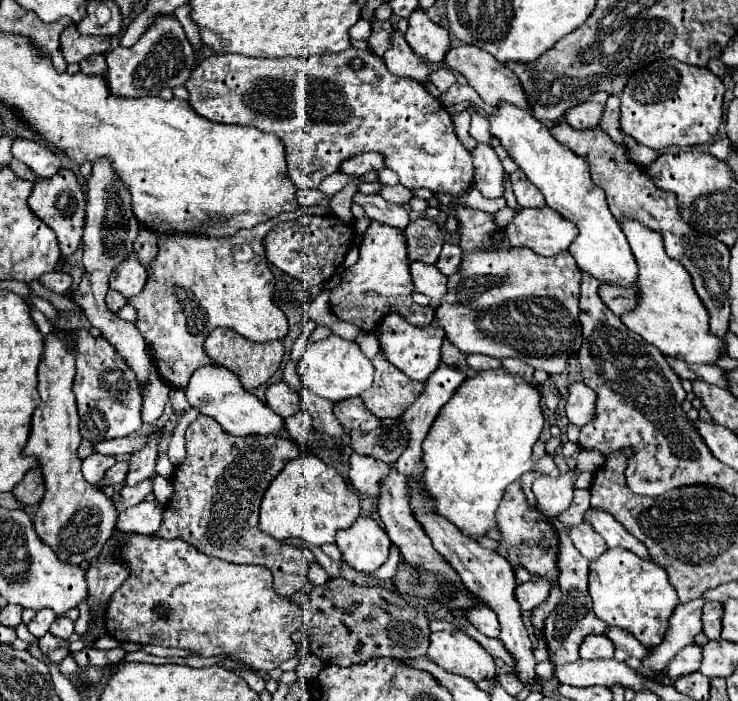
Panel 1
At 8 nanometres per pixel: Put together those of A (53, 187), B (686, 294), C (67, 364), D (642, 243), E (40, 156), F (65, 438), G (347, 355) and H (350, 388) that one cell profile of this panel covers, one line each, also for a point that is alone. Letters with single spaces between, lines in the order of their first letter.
A
B D
C F
E
G H

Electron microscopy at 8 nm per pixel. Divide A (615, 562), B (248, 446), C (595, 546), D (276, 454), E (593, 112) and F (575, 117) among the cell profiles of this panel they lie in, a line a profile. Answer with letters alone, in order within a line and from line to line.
A
B D
C
E F

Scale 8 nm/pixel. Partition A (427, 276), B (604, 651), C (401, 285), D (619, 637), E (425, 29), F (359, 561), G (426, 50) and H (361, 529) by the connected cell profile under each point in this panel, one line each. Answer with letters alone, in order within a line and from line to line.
A
B
C
D
E G
F H

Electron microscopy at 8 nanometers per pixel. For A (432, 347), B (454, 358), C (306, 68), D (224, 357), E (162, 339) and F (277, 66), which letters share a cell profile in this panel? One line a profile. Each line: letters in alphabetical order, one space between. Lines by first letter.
A
B
C F
D
E

